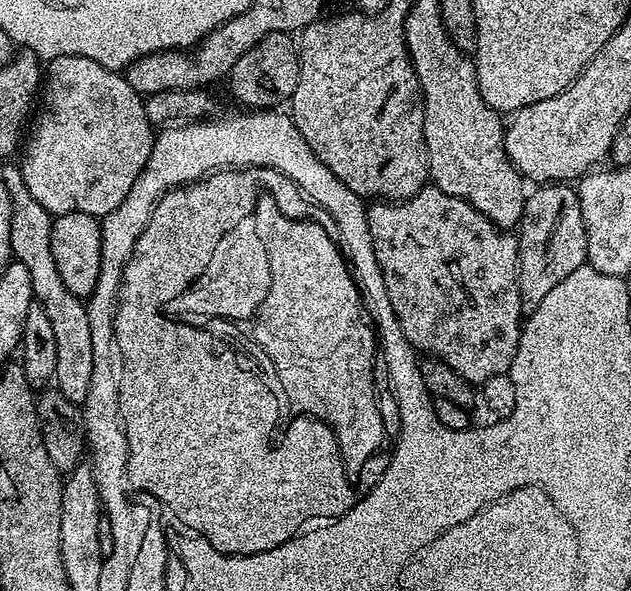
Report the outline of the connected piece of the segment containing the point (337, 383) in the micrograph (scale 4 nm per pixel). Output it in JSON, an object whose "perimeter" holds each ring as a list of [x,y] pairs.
{"perimeter":[[[259,195],[256,221],[270,255],[271,286],[266,300],[253,317],[253,339],[262,340],[257,346],[259,348],[266,344],[263,352],[267,348],[274,352],[274,359],[268,364],[278,375],[282,391],[291,395],[290,401],[298,404],[298,408],[310,409],[310,412],[317,412],[324,418],[338,440],[343,466],[348,473],[355,474],[373,458],[386,432],[378,400],[374,397],[376,333],[364,315],[358,285],[354,283],[346,257],[335,237],[324,234],[324,230],[310,220],[293,220],[280,214],[280,206],[276,206],[273,195]]]}

